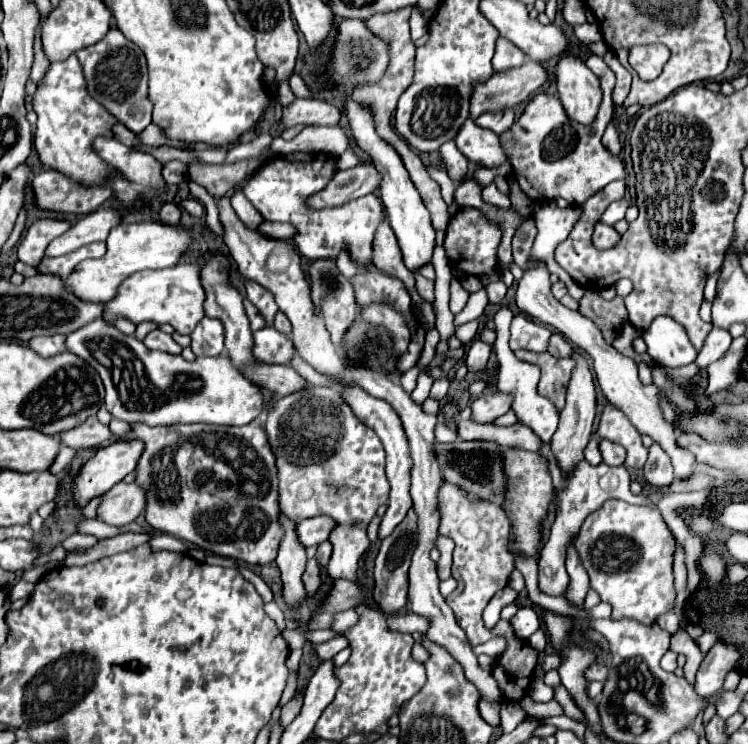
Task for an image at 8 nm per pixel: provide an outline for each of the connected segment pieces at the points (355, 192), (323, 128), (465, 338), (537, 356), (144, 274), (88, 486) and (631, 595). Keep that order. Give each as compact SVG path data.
M359 163L353 169L337 173L335 179L329 181L329 185L323 191L319 191L315 197L311 197L311 201L307 203L313 205L315 209L337 207L351 199L373 193L375 189L379 189L379 181L381 177L371 163Z
M341 123L337 125L307 125L293 141L283 141L281 137L273 139L269 151L275 155L293 153L293 151L307 151L307 153L327 153L327 155L341 155L349 149L349 133Z
M479 319L469 321L469 323L465 323L465 325L459 325L459 327L455 329L455 337L457 337L463 345L467 345L467 343L471 343L471 339L477 337L477 331L479 331Z
M515 351L515 355L521 361L539 365L541 381L537 391L541 397L547 397L557 407L557 411L561 411L565 405L571 373L575 369L573 359L557 359L551 353L531 353L531 351Z
M203 261L179 263L175 267L159 271L139 271L119 287L115 299L105 303L103 317L107 321L113 321L117 315L123 315L133 323L141 321L155 321L159 325L169 323L177 333L189 335L205 315L203 313L205 289L201 283L201 271L203 271Z
M139 439L117 441L101 447L79 471L73 487L77 505L85 507L93 497L107 493L113 485L123 481L139 463L145 445Z
M607 501L583 521L575 545L589 573L591 587L601 595L601 601L613 605L611 619L633 617L641 623L655 623L659 615L671 609L675 601L671 571L675 539L657 507Z

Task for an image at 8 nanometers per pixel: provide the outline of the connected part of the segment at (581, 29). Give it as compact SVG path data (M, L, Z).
M585 23L585 25L575 27L575 35L577 35L583 43L593 43L593 41L601 41L601 39L603 39L597 23Z

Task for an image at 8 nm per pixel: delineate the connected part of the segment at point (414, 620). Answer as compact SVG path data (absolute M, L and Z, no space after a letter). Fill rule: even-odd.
M403 611L403 613L397 613L397 615L389 615L387 619L387 625L389 629L393 631L401 631L401 633L425 633L427 631L427 625L431 621L427 621L427 617L419 617L411 611Z

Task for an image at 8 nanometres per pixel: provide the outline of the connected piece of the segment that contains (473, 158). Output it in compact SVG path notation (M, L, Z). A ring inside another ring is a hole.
M471 119L463 123L459 129L459 135L455 137L457 149L469 159L473 165L483 165L486 168L495 168L507 161L507 157L501 145L499 135L477 127Z

